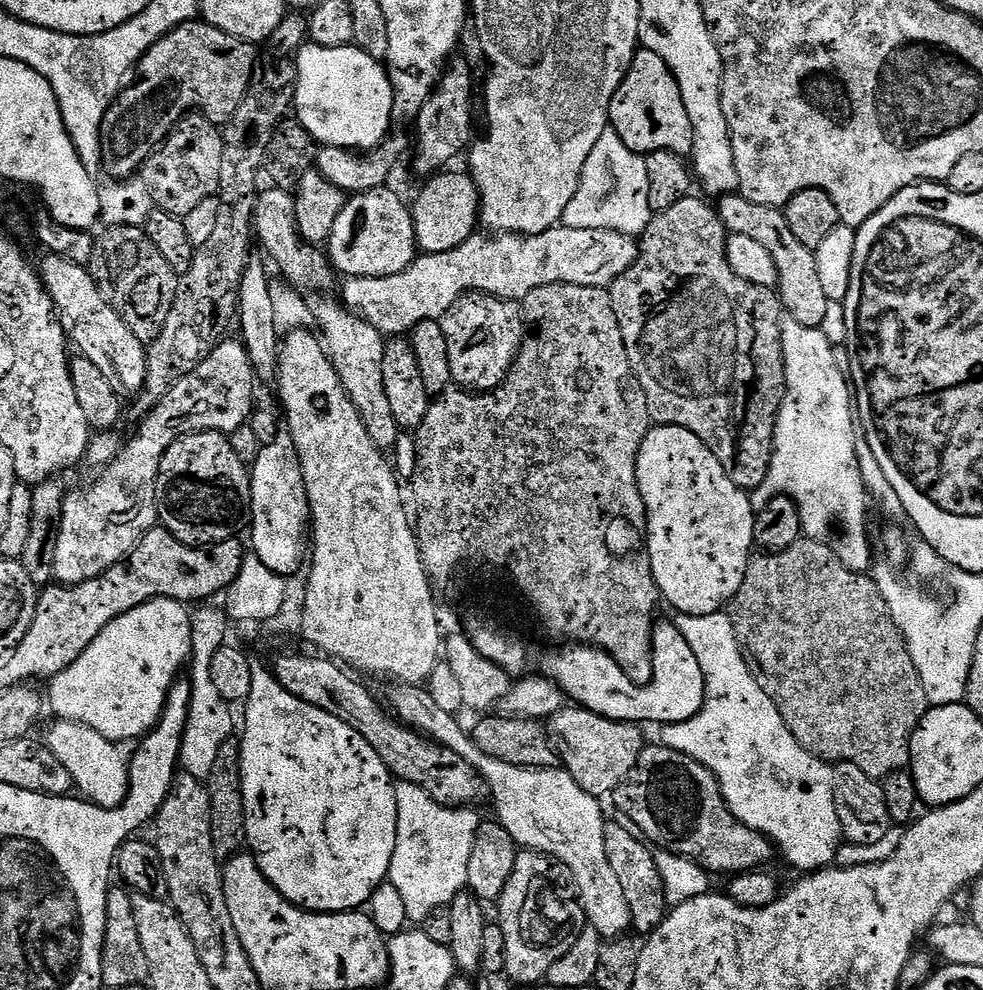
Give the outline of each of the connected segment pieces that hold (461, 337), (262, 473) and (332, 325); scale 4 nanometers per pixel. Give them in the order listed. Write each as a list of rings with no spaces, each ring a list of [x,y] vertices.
[[[464,298],[455,304],[444,317],[444,341],[448,351],[448,361],[452,371],[452,379],[464,388],[473,388],[476,392],[488,392],[491,388],[499,389],[507,381],[516,357],[520,355],[520,344],[524,341],[524,321],[521,313],[511,303],[493,298]]]
[[[280,426],[272,444],[259,452],[250,470],[249,484],[248,535],[252,542],[251,553],[271,575],[279,580],[287,580],[299,570],[303,558],[305,561],[310,514],[300,460],[292,445],[292,433],[287,427]]]
[[[326,306],[318,314],[316,324],[322,332],[319,332],[317,340],[323,353],[338,374],[339,384],[348,400],[356,408],[371,444],[381,452],[387,452],[395,444],[400,429],[394,422],[384,388],[385,337],[368,324],[358,323],[345,309]]]

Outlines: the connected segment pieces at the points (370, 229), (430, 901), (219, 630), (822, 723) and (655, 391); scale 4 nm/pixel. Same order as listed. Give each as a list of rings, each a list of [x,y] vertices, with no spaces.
[[[387,187],[375,188],[373,192],[353,195],[334,222],[331,236],[326,241],[326,252],[330,264],[337,273],[345,272],[345,277],[362,280],[385,280],[400,275],[412,267],[418,256],[416,231],[409,205],[403,204]]]
[[[416,794],[416,797],[401,795],[398,799],[398,834],[387,883],[396,891],[398,898],[402,898],[405,910],[413,921],[426,919],[435,908],[447,909],[468,887],[467,870],[472,845],[476,843],[478,836],[477,833],[472,833],[470,821],[462,820],[451,812],[453,812],[451,809],[441,807],[424,794]]]
[[[204,606],[188,624],[189,629],[189,663],[188,683],[191,686],[191,702],[188,707],[187,728],[180,741],[179,767],[196,782],[207,783],[211,769],[214,767],[218,754],[231,741],[234,732],[233,709],[225,703],[221,694],[215,689],[213,678],[210,676],[214,657],[218,650],[225,647],[226,630],[230,628],[230,621],[223,609]]]
[[[808,542],[799,550],[783,554],[757,555],[749,563],[744,586],[740,590],[738,603],[735,605],[737,608],[736,616],[734,615],[734,627],[736,641],[742,650],[742,658],[750,670],[750,674],[758,682],[758,686],[764,689],[765,694],[776,707],[776,713],[782,718],[782,722],[786,722],[790,734],[794,734],[794,738],[804,748],[804,751],[825,765],[853,764],[860,771],[857,773],[861,777],[873,782],[884,782],[888,777],[896,773],[903,773],[909,767],[912,754],[912,736],[929,715],[930,705],[918,670],[908,653],[904,636],[893,622],[884,600],[880,597],[879,587],[875,583],[863,584],[860,580],[863,579],[857,573],[849,570],[833,554],[831,547],[824,544]]]
[[[694,198],[678,201],[672,209],[653,215],[652,223],[648,225],[648,230],[644,233],[642,243],[639,245],[638,268],[641,268],[641,272],[637,274],[636,280],[630,281],[629,284],[621,290],[620,297],[615,297],[614,307],[616,310],[616,317],[618,318],[618,326],[622,330],[622,342],[626,342],[626,354],[630,358],[630,366],[634,370],[634,374],[638,378],[642,390],[646,394],[649,417],[651,417],[655,423],[657,420],[660,424],[669,424],[670,427],[676,428],[672,430],[683,430],[685,432],[694,433],[697,438],[700,439],[714,455],[716,455],[718,462],[726,470],[726,474],[737,484],[737,486],[745,490],[753,490],[752,488],[762,487],[764,480],[766,484],[766,481],[769,479],[770,469],[772,467],[772,447],[774,446],[774,438],[776,437],[776,416],[780,413],[780,407],[784,405],[784,387],[786,386],[786,378],[784,377],[784,351],[782,350],[782,330],[784,329],[784,325],[782,323],[782,305],[779,295],[747,284],[744,280],[740,280],[739,277],[736,276],[734,270],[731,269],[730,262],[727,260],[729,237],[729,233],[724,229],[724,224],[717,216],[717,209],[713,207],[712,204],[711,206],[703,204],[702,201],[694,200]]]

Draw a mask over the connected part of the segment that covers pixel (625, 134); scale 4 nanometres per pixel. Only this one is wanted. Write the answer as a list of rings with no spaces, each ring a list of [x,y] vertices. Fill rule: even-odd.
[[[647,50],[637,51],[620,91],[612,99],[610,124],[624,145],[637,154],[656,152],[684,158],[692,151],[694,130],[690,126],[690,114],[686,114],[678,82],[668,67]]]

